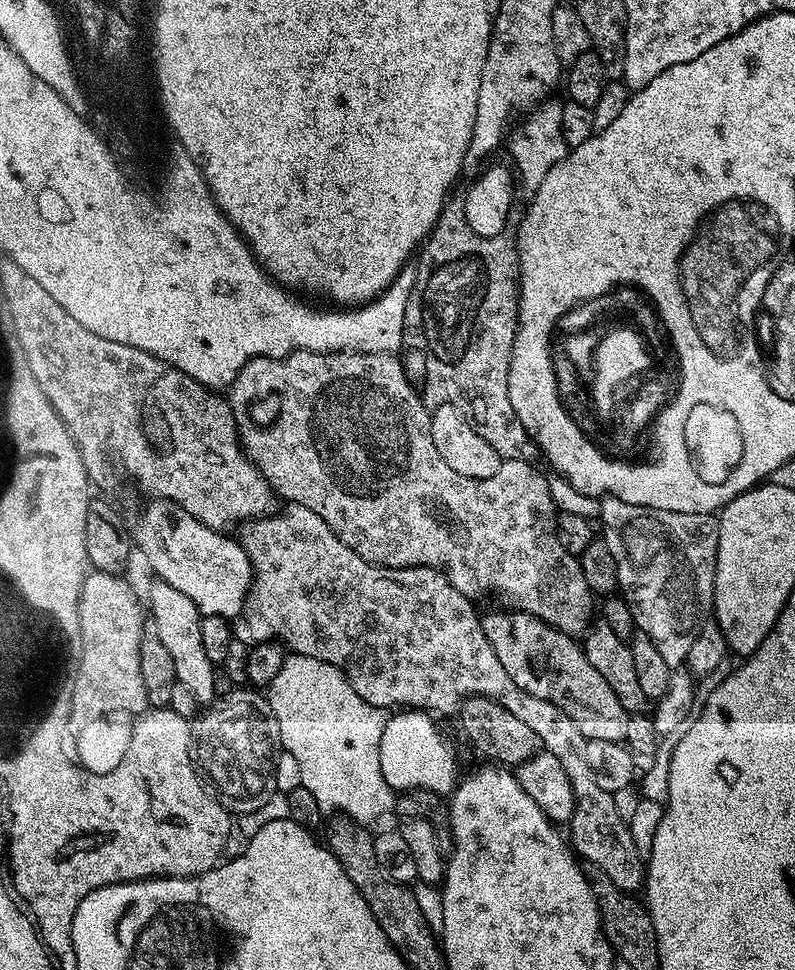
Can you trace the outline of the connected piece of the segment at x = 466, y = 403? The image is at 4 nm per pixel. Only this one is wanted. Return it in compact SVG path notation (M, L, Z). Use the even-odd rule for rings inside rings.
M463 191L449 195L440 219L432 228L426 243L419 249L415 261L416 281L410 300L424 300L426 330L430 336L430 348L438 360L427 361L428 385L422 388L422 396L429 405L453 404L472 421L490 446L500 455L501 461L517 460L533 463L541 455L540 448L532 441L526 426L518 418L514 406L510 406L510 362L512 347L516 341L516 328L520 324L520 250L516 237L503 234L496 237L479 237L470 230L464 217Z

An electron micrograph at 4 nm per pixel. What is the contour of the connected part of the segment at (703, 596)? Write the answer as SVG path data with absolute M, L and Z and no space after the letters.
M605 496L600 500L598 524L604 527L602 539L614 558L616 582L630 614L634 614L637 629L650 637L669 669L679 669L688 659L694 638L698 638L713 615L714 574L718 558L717 517L710 512L678 514L670 510L654 510L634 506L634 502L622 502L621 497Z

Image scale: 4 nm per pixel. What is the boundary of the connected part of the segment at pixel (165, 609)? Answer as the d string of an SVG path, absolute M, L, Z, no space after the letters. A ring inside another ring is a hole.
M157 579L155 583L148 592L148 600L152 603L150 614L158 622L159 637L174 660L176 683L186 686L186 690L194 694L197 705L211 705L216 696L217 669L206 656L206 649L202 644L200 611L186 594L182 594L182 590L174 590L174 586L170 586L165 580Z

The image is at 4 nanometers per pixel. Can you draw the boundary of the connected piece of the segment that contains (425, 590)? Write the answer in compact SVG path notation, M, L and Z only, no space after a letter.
M289 503L284 506L281 512L276 510L267 516L253 518L247 521L239 529L239 532L240 545L246 550L252 563L252 585L244 603L242 621L244 620L249 634L253 636L251 638L253 641L274 640L283 644L289 653L310 658L322 658L322 662L330 662L334 666L338 666L346 674L350 686L354 686L354 690L358 690L358 698L370 702L370 706L378 706L385 710L396 710L403 706L408 710L423 710L429 714L437 714L436 712L456 714L459 713L461 704L471 696L488 696L494 702L506 706L506 710L510 710L510 714L514 714L514 718L526 722L526 726L530 726L530 730L534 730L534 734L538 734L541 745L547 751L552 752L554 758L558 758L558 762L562 762L562 767L566 770L566 778L570 778L570 784L576 795L576 810L570 821L570 829L572 828L570 843L577 857L584 862L589 860L597 868L595 871L599 875L610 878L610 882L614 882L614 886L618 886L623 892L636 894L641 891L642 881L646 876L646 860L639 856L634 838L631 837L629 821L624 820L622 814L618 814L618 806L614 806L612 793L602 790L602 786L598 786L598 781L590 770L586 754L587 738L582 734L582 730L578 730L578 726L574 726L574 722L570 722L570 718L566 718L566 714L562 714L562 710L558 710L558 706L526 694L516 685L514 678L510 678L510 674L506 674L506 670L502 670L502 662L498 662L498 654L494 654L494 646L490 646L480 625L481 617L476 616L475 610L472 609L473 601L460 593L448 581L444 573L439 572L437 568L381 568L369 560L363 560L354 550L350 550L350 546L346 546L336 537L334 530L330 530L330 526L326 526L326 522L322 518L318 518L318 514L314 514L314 510L301 504Z

